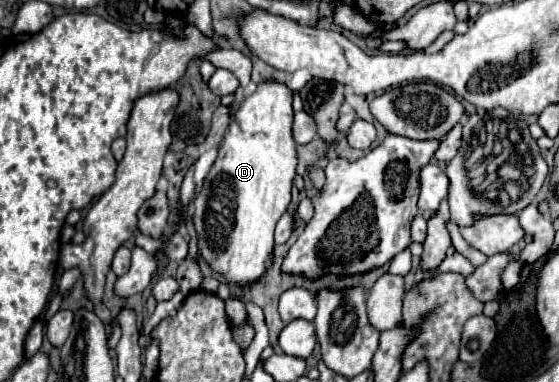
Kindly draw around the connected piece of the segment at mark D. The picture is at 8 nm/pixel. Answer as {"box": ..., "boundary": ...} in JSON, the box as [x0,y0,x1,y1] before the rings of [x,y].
{"box":[194,80,296,286],"boundary":[[[262,80],[256,90],[242,102],[240,110],[236,112],[234,120],[230,122],[228,126],[228,132],[222,140],[222,146],[220,146],[220,152],[218,152],[218,158],[214,162],[214,166],[210,168],[206,180],[204,180],[204,186],[202,190],[198,192],[198,196],[194,198],[194,226],[196,226],[196,232],[198,232],[198,250],[200,250],[200,256],[206,258],[206,262],[220,274],[226,276],[226,282],[234,282],[238,286],[244,286],[252,280],[258,280],[266,268],[270,266],[272,262],[272,246],[274,246],[274,228],[276,228],[276,222],[280,220],[280,216],[286,212],[288,204],[290,204],[290,188],[292,188],[292,180],[294,180],[294,174],[296,174],[296,142],[292,140],[292,118],[294,118],[294,110],[292,110],[292,96],[294,92],[284,84],[284,82],[274,82],[274,80]]]}

